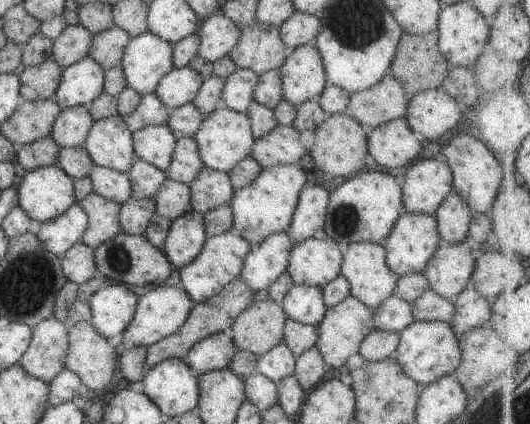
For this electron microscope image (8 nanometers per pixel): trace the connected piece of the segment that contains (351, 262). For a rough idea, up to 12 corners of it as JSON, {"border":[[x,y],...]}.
{"border":[[352,243],[339,275],[349,296],[373,310],[399,277],[381,245]]}

